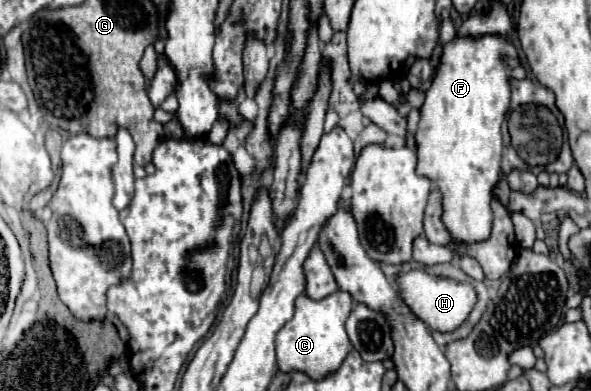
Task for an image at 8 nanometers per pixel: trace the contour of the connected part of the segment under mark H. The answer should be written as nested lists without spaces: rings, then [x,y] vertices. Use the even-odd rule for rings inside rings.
[[[410,271],[398,277],[398,291],[410,309],[430,325],[432,331],[454,331],[464,323],[468,313],[476,303],[476,291],[470,283],[456,283],[452,279],[442,279],[428,275],[424,271]]]

